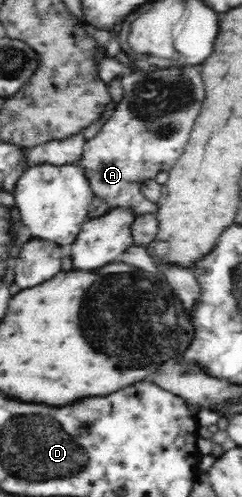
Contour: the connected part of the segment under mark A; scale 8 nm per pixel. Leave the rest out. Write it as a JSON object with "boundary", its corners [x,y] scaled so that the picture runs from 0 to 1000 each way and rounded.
{"boundary":[[[764,129],[764,135],[645,135],[628,145],[603,139],[603,145],[512,147],[500,173],[504,201],[483,207],[471,227],[446,233],[430,254],[405,262],[405,270],[351,286],[339,314],[314,330],[364,364],[384,392],[434,406],[446,425],[471,419],[529,419],[566,437],[645,427],[653,410],[640,412],[595,394],[587,370],[612,362],[640,362],[661,346],[698,346],[760,306],[810,237],[822,235],[843,211],[851,183],[831,151],[831,129]]]}

